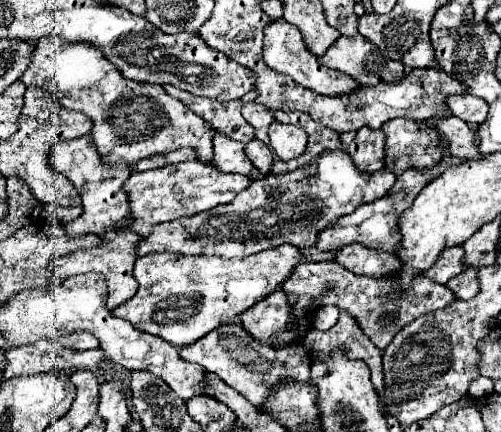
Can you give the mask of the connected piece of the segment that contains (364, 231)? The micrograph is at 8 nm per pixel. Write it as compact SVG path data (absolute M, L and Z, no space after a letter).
M406 169L402 175L396 177L394 187L382 199L364 203L364 207L358 207L352 215L344 215L344 219L338 219L336 227L326 227L324 231L320 231L320 239L316 241L316 247L320 251L340 251L340 247L346 247L348 243L360 243L376 251L396 253L400 249L398 219L410 207L410 203L414 203L416 195L424 189L426 183L428 181L422 169Z

